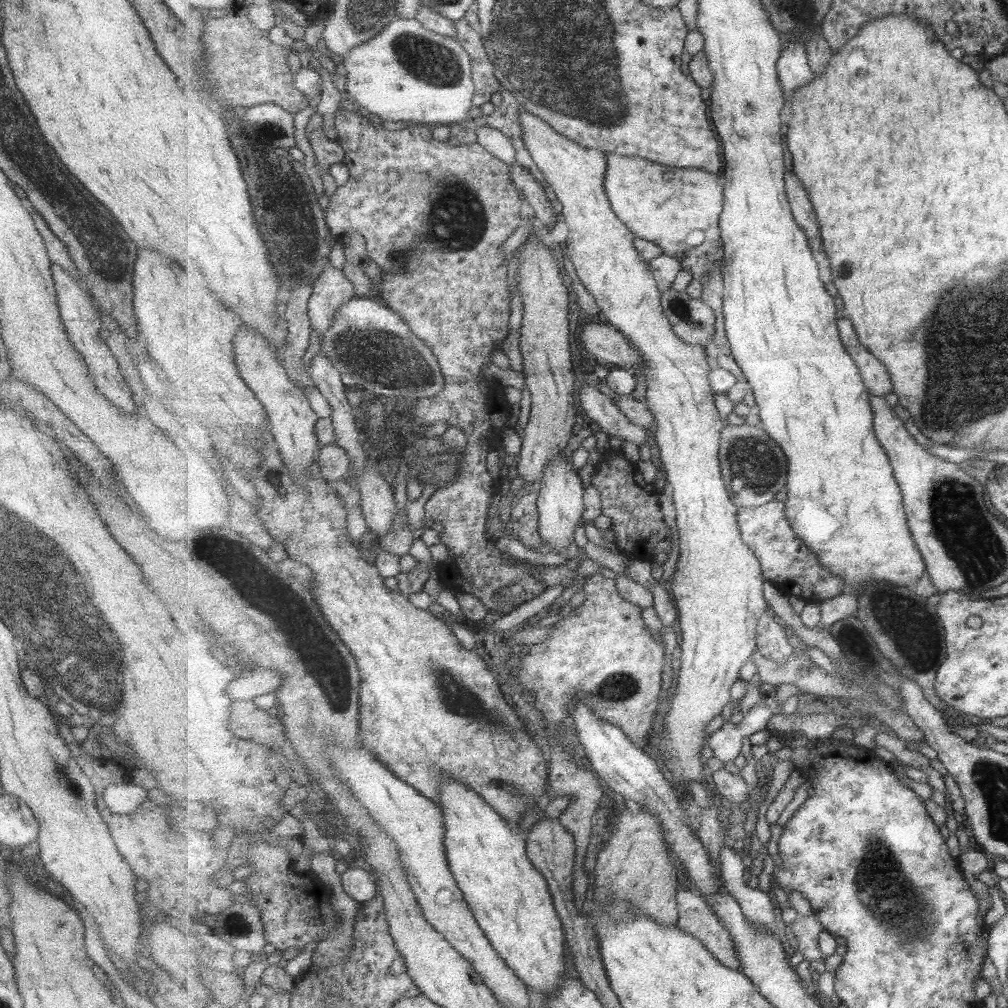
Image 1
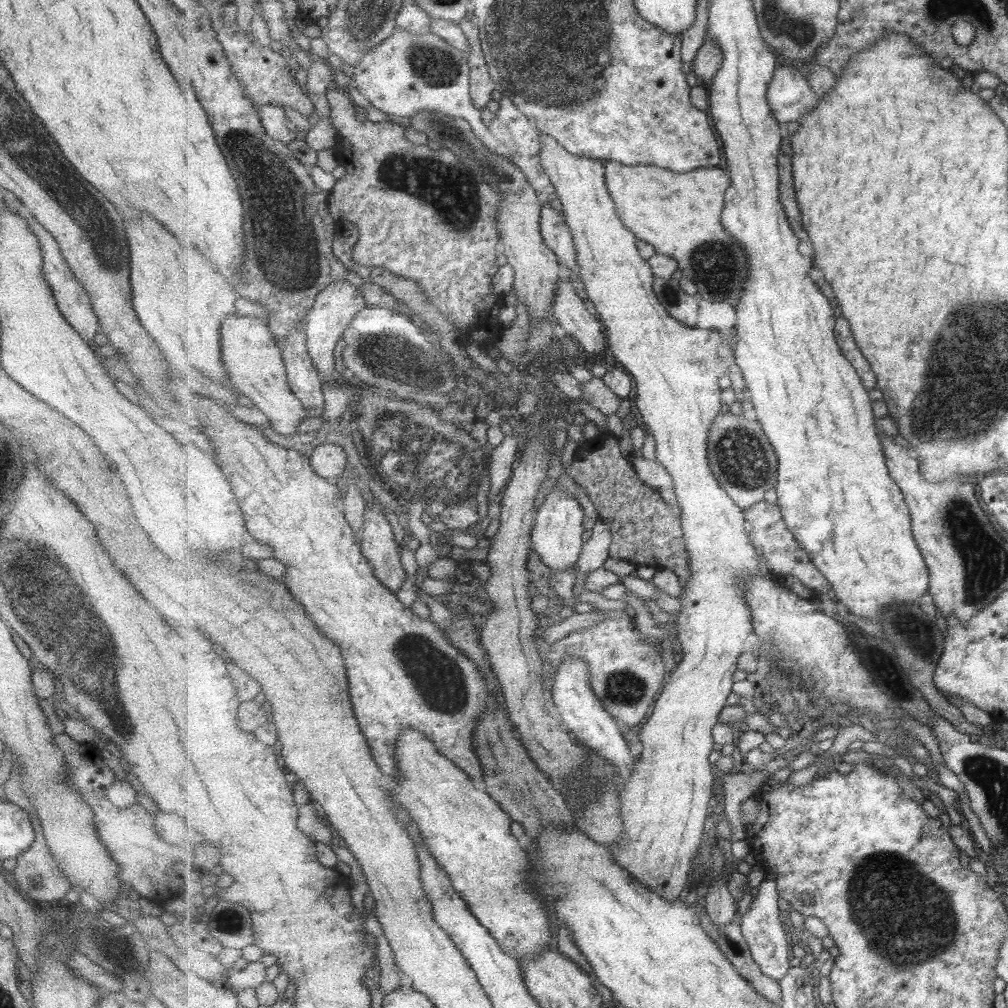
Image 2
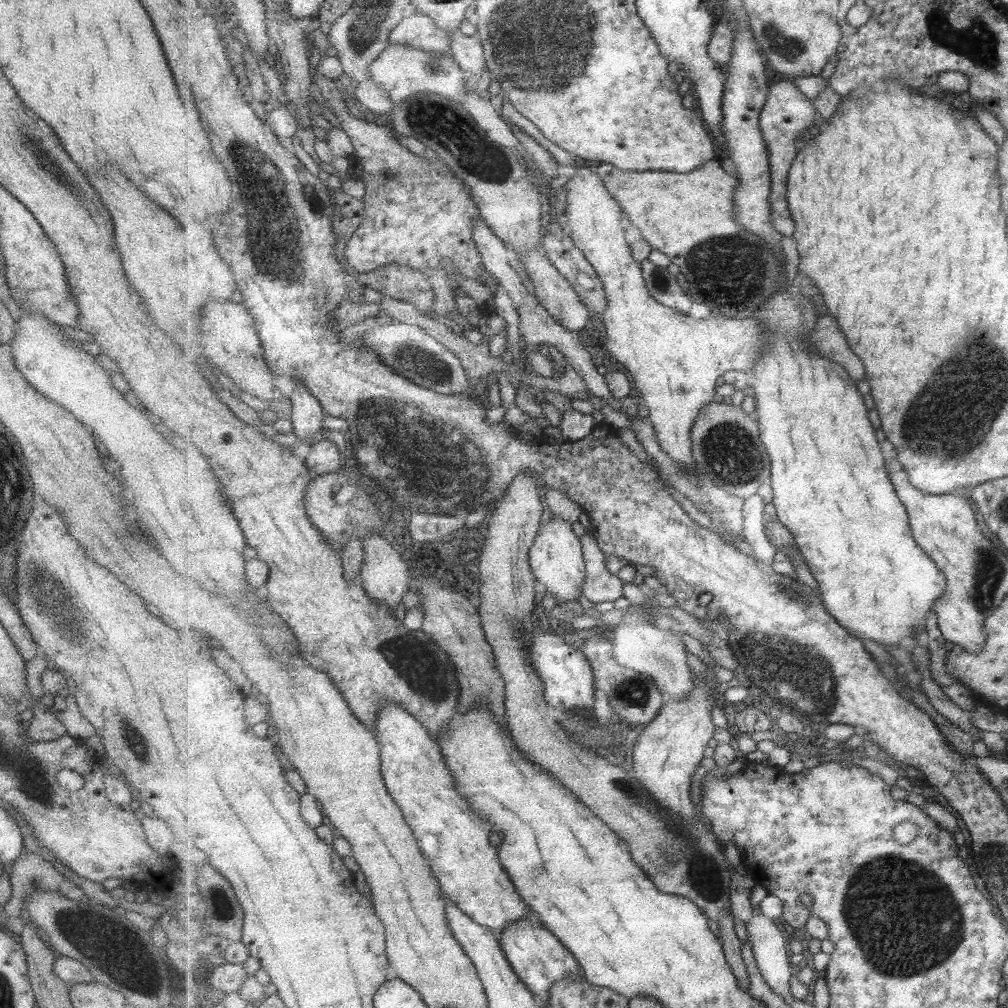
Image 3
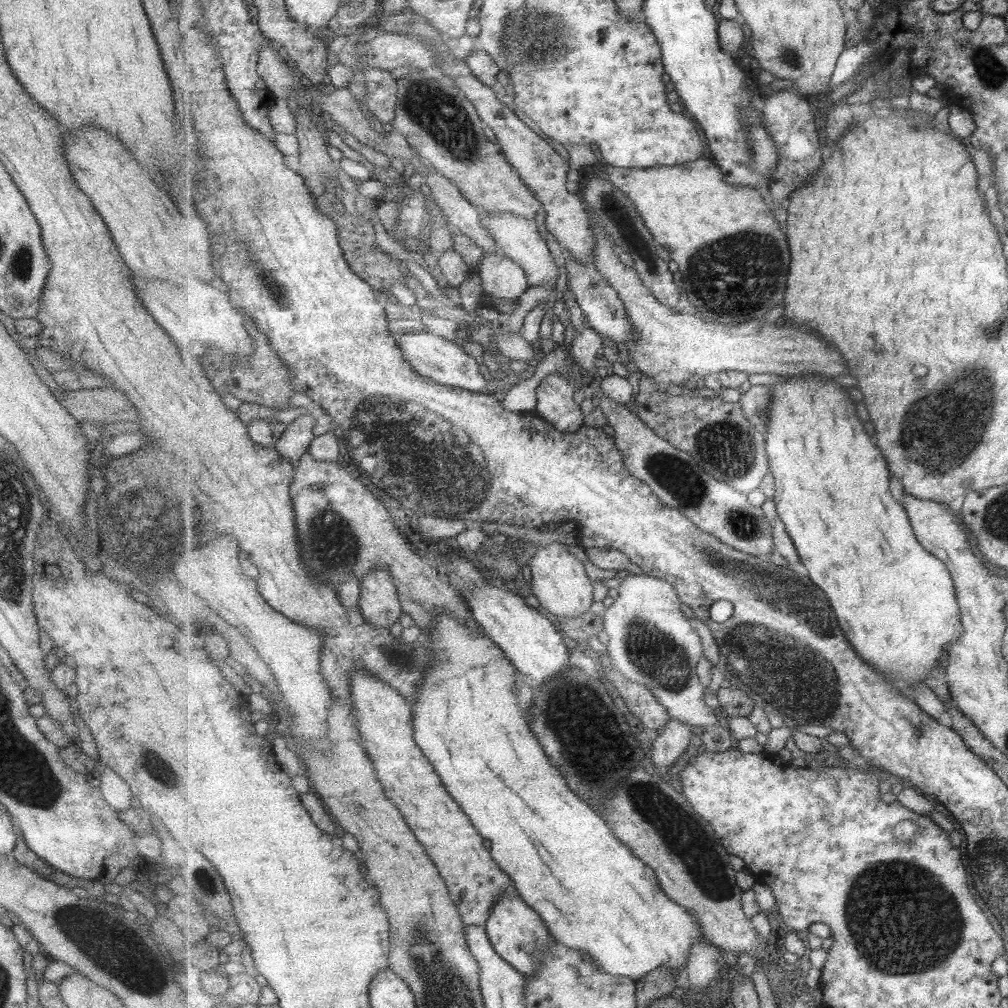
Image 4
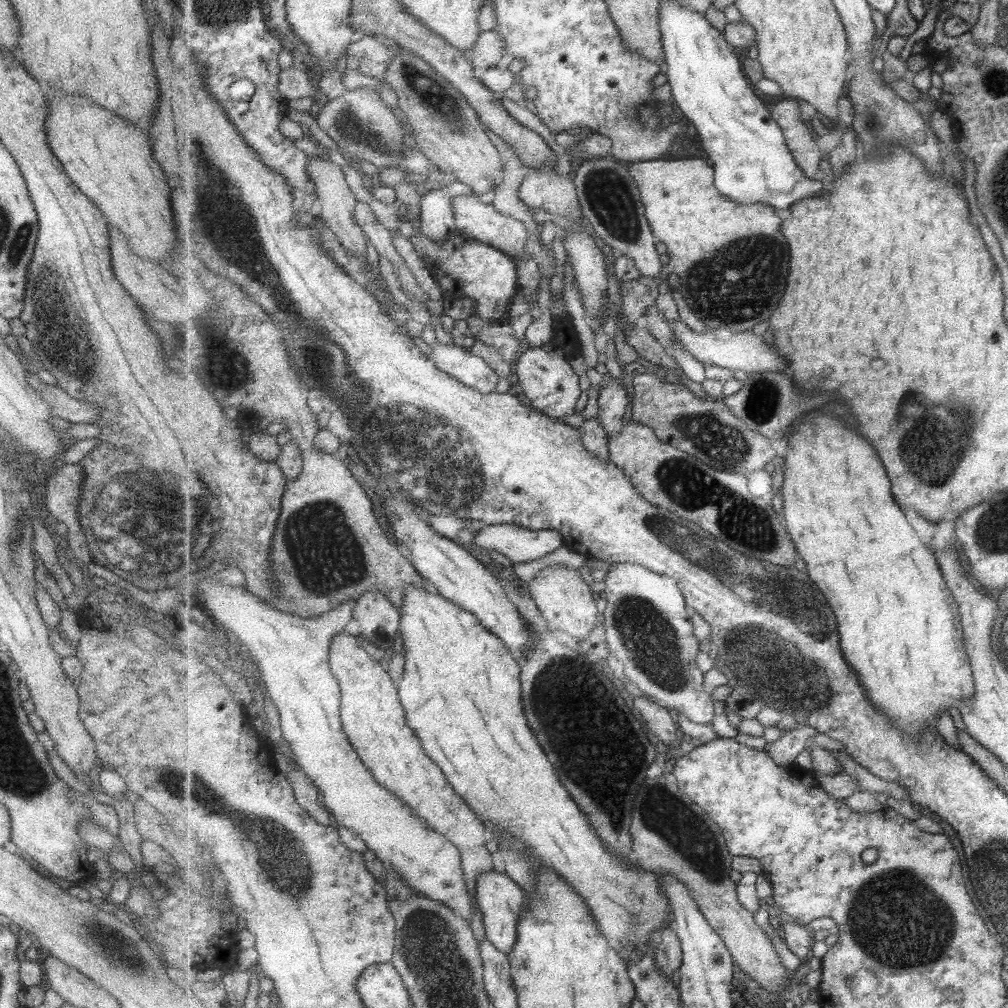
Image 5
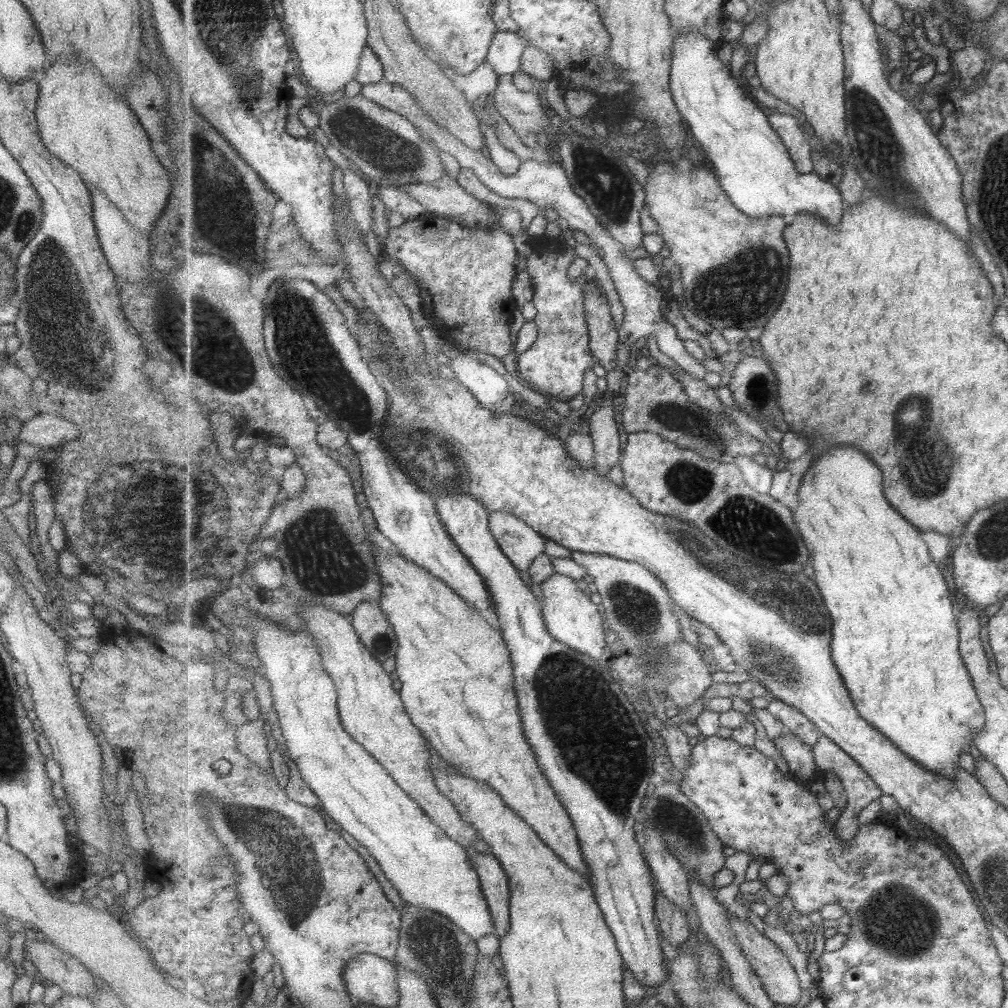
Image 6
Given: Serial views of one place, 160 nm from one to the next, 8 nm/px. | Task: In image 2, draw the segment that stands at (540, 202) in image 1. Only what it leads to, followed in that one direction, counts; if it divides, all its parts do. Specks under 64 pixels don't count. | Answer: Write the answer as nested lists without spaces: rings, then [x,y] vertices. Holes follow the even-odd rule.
[[[543,202],[542,235],[546,245],[558,255],[560,264],[564,264],[581,278],[578,266],[578,250],[570,226],[566,223],[563,213]]]

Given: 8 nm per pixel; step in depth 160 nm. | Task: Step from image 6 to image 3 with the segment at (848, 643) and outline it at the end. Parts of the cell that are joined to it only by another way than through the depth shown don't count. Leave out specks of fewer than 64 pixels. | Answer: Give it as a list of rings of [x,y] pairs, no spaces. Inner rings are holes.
[[[784,280],[782,283],[784,284],[782,290],[778,290],[771,299],[767,300],[767,303],[763,305],[763,309],[755,315],[763,322],[763,326],[767,328],[768,344],[764,348],[764,354],[761,355],[759,363],[755,365],[755,369],[750,373],[754,382],[750,391],[757,398],[758,414],[760,416],[760,435],[762,436],[762,442],[769,450],[772,462],[770,484],[773,496],[771,503],[774,506],[778,521],[787,526],[790,533],[794,536],[798,544],[798,550],[804,556],[813,577],[819,583],[819,593],[822,595],[826,607],[838,619],[838,622],[846,627],[851,635],[860,637],[862,640],[868,638],[879,644],[884,644],[884,646],[901,644],[901,640],[905,636],[915,639],[915,634],[918,630],[926,632],[926,621],[929,615],[934,612],[936,602],[946,593],[947,578],[943,576],[943,572],[934,561],[934,558],[931,558],[931,555],[928,555],[915,540],[914,531],[910,525],[910,514],[907,512],[903,501],[899,498],[898,491],[895,490],[895,485],[890,479],[889,472],[887,472],[885,456],[883,456],[881,444],[879,444],[879,440],[875,436],[876,429],[870,419],[869,409],[865,406],[865,398],[857,390],[855,380],[851,380],[849,372],[839,363],[833,363],[830,359],[817,355],[814,352],[814,346],[810,344],[811,332],[815,330],[815,324],[819,322],[817,308],[805,296],[801,296],[796,292],[797,280],[793,283]]]

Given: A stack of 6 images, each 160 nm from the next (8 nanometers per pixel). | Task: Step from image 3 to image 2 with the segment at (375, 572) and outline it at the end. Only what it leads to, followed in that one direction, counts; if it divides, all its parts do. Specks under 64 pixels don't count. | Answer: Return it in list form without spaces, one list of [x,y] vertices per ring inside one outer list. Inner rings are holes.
[[[369,507],[364,517],[366,521],[360,540],[362,553],[374,567],[379,581],[397,594],[407,578],[401,562],[400,544],[395,542],[393,528],[381,508]]]

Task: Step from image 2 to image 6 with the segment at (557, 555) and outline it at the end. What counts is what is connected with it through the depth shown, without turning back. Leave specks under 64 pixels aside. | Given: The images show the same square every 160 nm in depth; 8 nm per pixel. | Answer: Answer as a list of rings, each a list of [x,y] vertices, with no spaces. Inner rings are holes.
[[[555,573],[541,587],[543,592],[544,617],[547,628],[559,642],[594,658],[600,662],[609,661],[610,650],[607,647],[608,629],[603,628],[607,624],[605,613],[598,603],[593,601],[591,594],[580,590],[577,581],[568,575]]]

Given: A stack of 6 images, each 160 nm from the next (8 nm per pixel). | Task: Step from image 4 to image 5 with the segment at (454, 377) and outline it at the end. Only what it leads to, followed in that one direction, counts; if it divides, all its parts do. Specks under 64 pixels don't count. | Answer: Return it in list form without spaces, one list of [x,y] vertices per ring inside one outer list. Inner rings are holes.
[[[435,342],[425,347],[425,350],[431,362],[435,362],[439,370],[458,378],[463,384],[483,394],[495,392],[499,376],[483,358],[471,354],[467,348]]]

